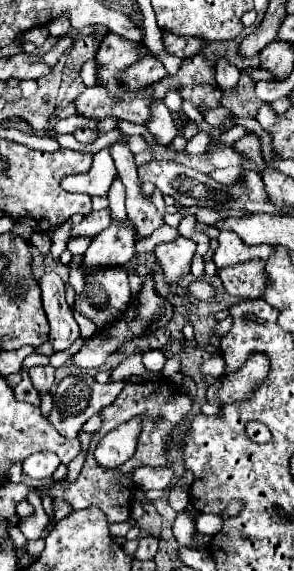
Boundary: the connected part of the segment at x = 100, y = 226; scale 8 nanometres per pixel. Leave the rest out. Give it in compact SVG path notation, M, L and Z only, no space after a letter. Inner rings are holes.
M99 210L99 212L91 212L87 218L83 218L83 222L79 226L71 228L71 238L79 238L79 236L95 236L101 230L105 230L111 224L111 218L107 214L107 210Z

